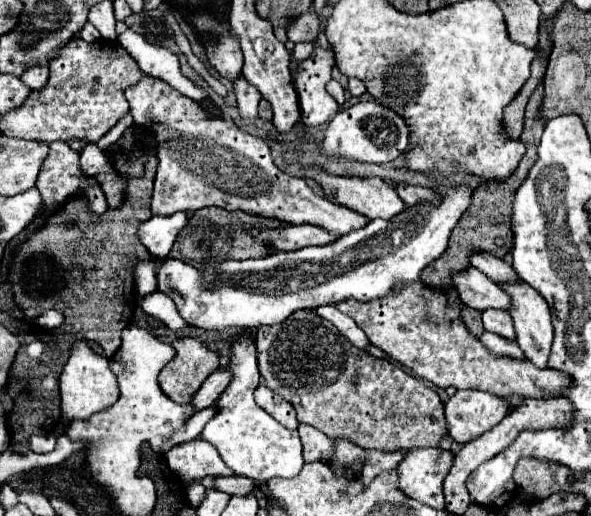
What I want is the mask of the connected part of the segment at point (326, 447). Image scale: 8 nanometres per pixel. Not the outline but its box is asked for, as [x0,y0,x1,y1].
[297,425,331,461]

